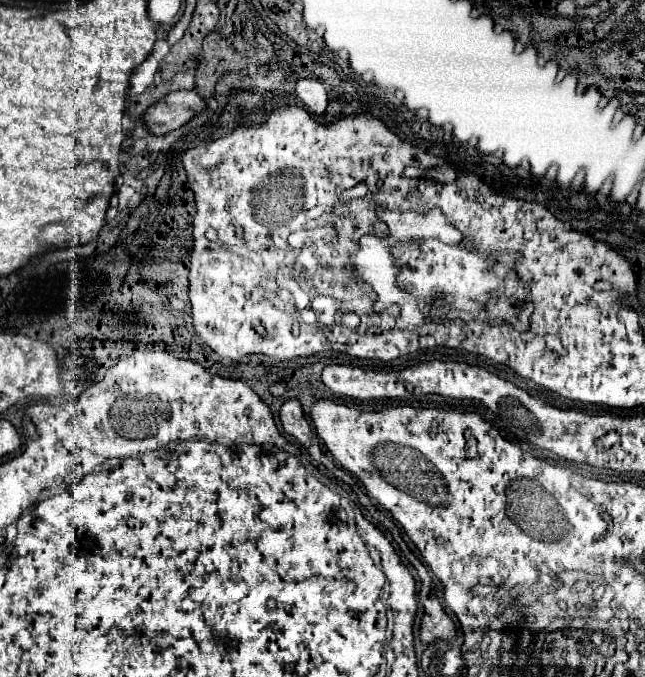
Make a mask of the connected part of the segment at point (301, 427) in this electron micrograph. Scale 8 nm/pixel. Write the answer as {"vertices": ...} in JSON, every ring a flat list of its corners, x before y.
{"vertices":[[289,399,289,401,283,403,279,419,281,419,281,427,287,435,295,437,301,445,309,445,309,447,313,445,311,425,309,425,307,417,303,415,301,403,297,399]]}

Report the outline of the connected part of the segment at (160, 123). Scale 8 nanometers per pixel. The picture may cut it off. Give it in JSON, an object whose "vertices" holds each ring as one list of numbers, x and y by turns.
{"vertices":[[193,89,193,91,175,91,169,93,165,99,161,99,157,105,153,105,147,113,145,113,145,123,149,127,149,131,153,135,165,135,169,131,175,131,179,127,183,127,185,123,189,123,197,113,203,113,207,109,207,101]]}

